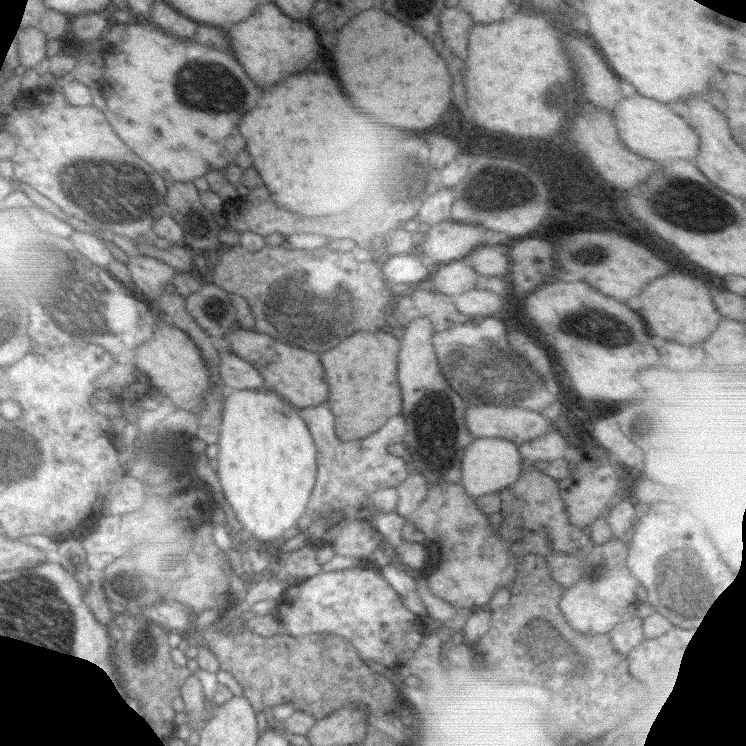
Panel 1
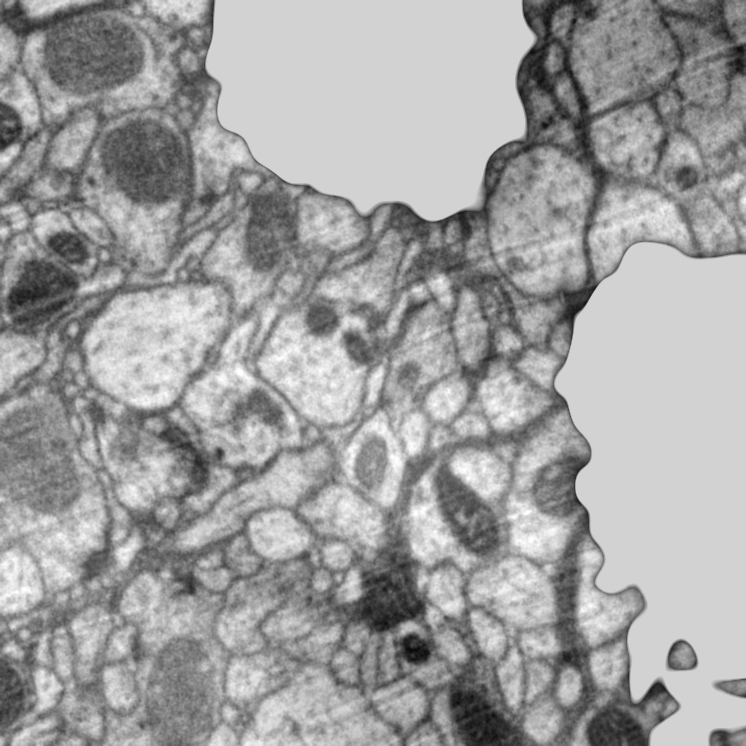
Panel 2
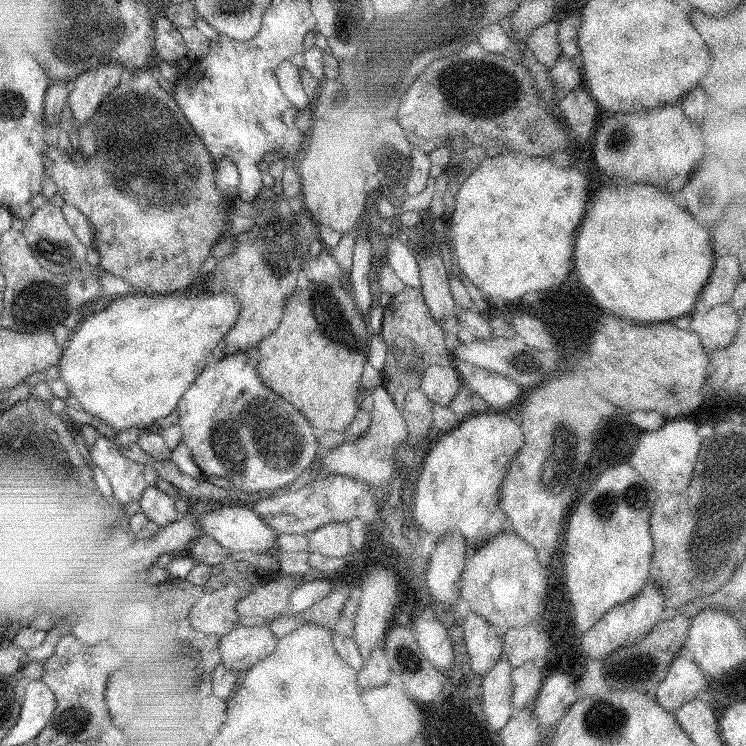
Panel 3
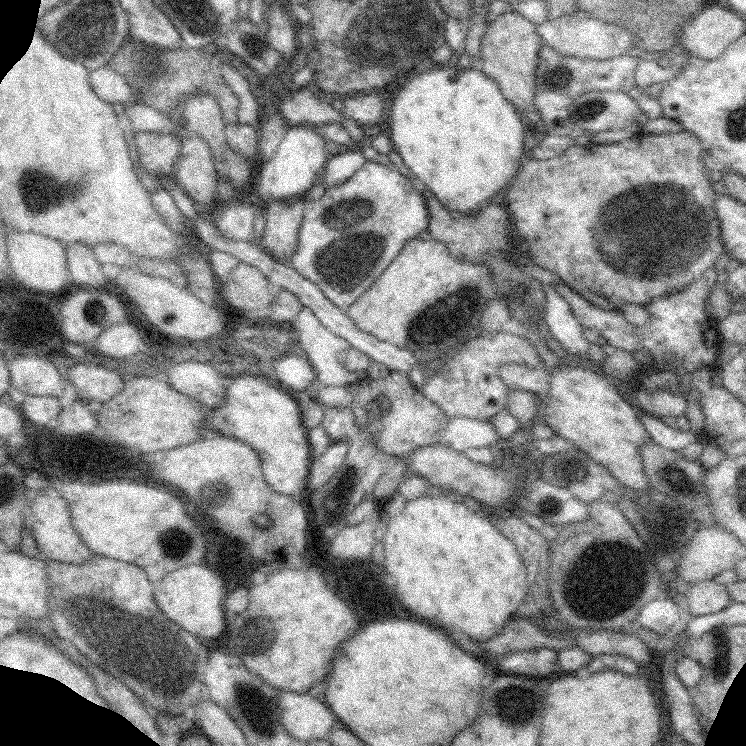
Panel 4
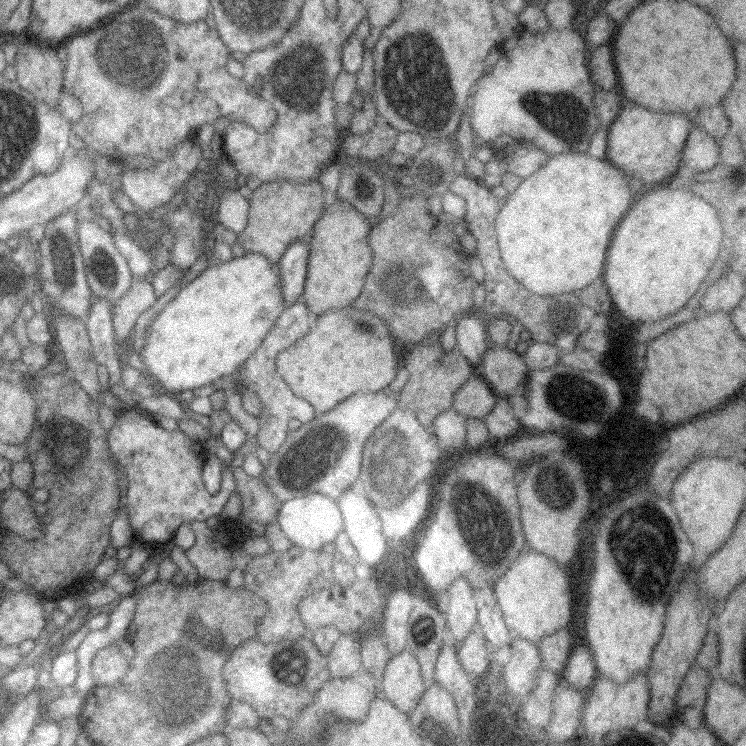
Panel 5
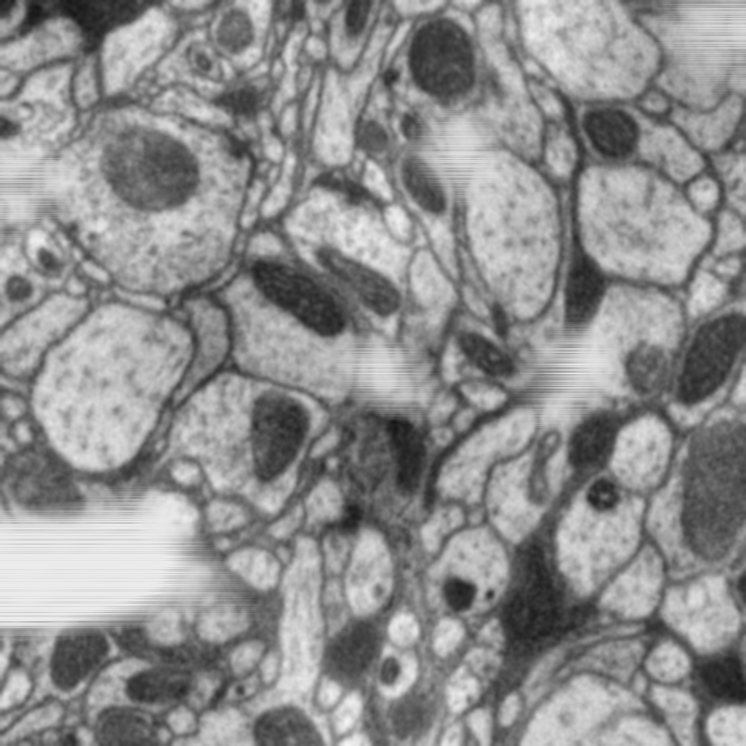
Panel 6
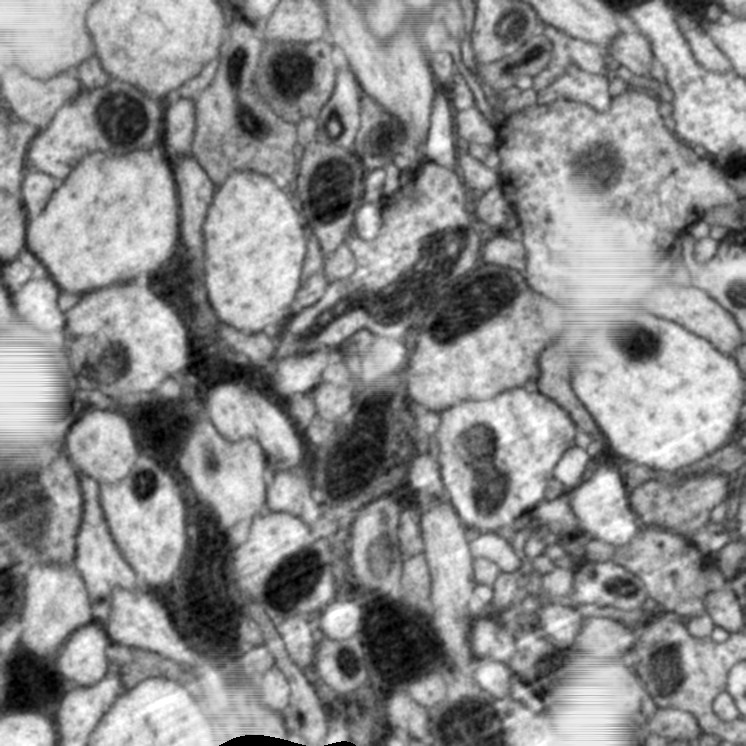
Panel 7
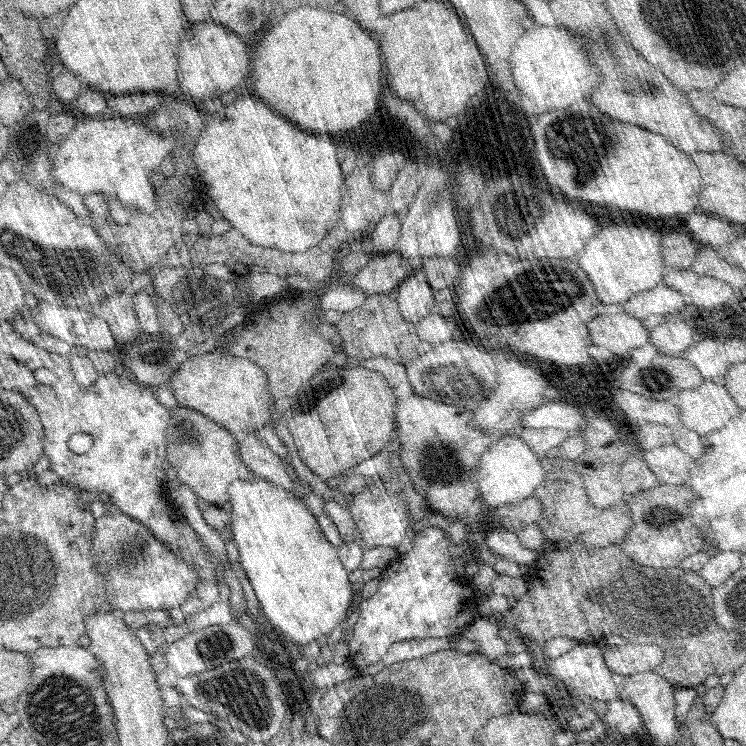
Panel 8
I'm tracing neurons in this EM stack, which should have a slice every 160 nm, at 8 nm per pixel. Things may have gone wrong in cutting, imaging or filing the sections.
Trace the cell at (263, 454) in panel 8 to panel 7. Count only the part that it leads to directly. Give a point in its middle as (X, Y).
(495, 456)

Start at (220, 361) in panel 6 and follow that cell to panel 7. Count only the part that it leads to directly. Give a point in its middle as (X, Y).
(555, 361)

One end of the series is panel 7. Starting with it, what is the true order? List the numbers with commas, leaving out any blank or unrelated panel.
7, 6, 4, 3, 2, 8, 5, 1

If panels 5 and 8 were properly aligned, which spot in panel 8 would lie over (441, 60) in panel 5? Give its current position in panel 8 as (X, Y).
(61, 245)

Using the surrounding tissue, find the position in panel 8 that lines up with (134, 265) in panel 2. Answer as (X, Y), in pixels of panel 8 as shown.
(229, 596)

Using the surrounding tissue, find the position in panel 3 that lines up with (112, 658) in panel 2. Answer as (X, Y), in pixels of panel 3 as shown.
(109, 664)

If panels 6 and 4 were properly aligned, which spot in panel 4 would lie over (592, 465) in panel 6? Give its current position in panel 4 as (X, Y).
(221, 544)

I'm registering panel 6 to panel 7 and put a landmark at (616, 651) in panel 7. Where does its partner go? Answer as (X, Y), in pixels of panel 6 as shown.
(122, 643)

